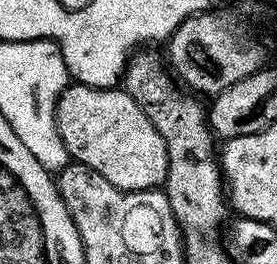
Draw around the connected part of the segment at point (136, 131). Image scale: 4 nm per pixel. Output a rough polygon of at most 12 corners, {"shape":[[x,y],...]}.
{"shape":[[124,89],[57,99],[72,162],[121,191],[160,188],[167,145]]}

